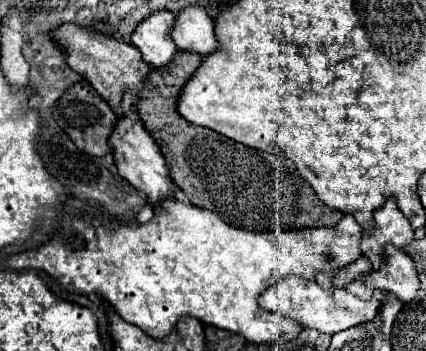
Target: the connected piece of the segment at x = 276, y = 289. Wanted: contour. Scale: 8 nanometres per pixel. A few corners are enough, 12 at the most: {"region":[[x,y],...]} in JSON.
{"region":[[295,276],[267,288],[261,308],[337,334],[373,322],[383,292],[361,300]]}

